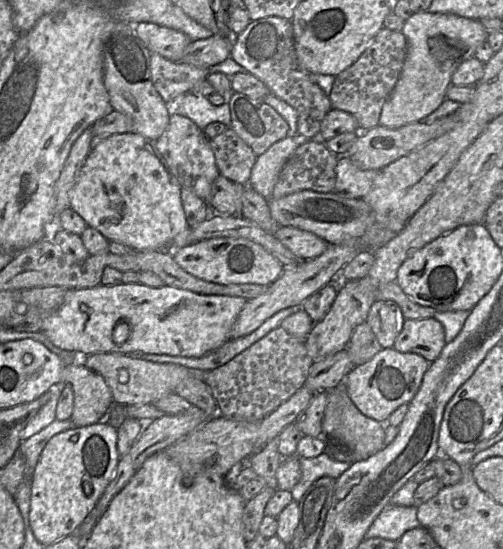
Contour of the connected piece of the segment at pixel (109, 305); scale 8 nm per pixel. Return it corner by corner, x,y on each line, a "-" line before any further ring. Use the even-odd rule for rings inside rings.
139,283
66,289
63,304
43,321
41,332
56,347
82,357
96,353
145,353
197,358
231,340
232,326
246,302
242,297
204,295
166,285
152,288

